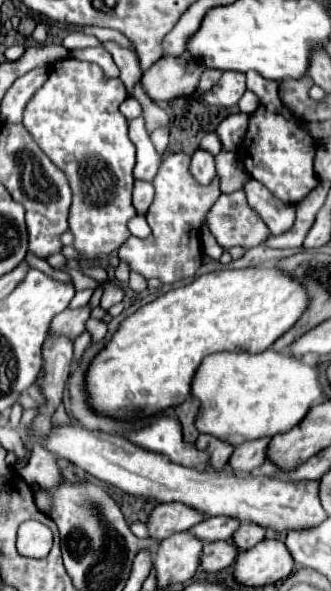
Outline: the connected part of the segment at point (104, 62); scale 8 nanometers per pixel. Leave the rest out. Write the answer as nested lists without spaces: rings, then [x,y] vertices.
[[[84,48],[84,50],[72,50],[70,52],[70,58],[76,58],[76,60],[86,60],[86,62],[94,62],[98,64],[104,74],[108,78],[118,78],[118,70],[116,70],[116,64],[112,62],[112,56],[108,50],[104,48]]]

